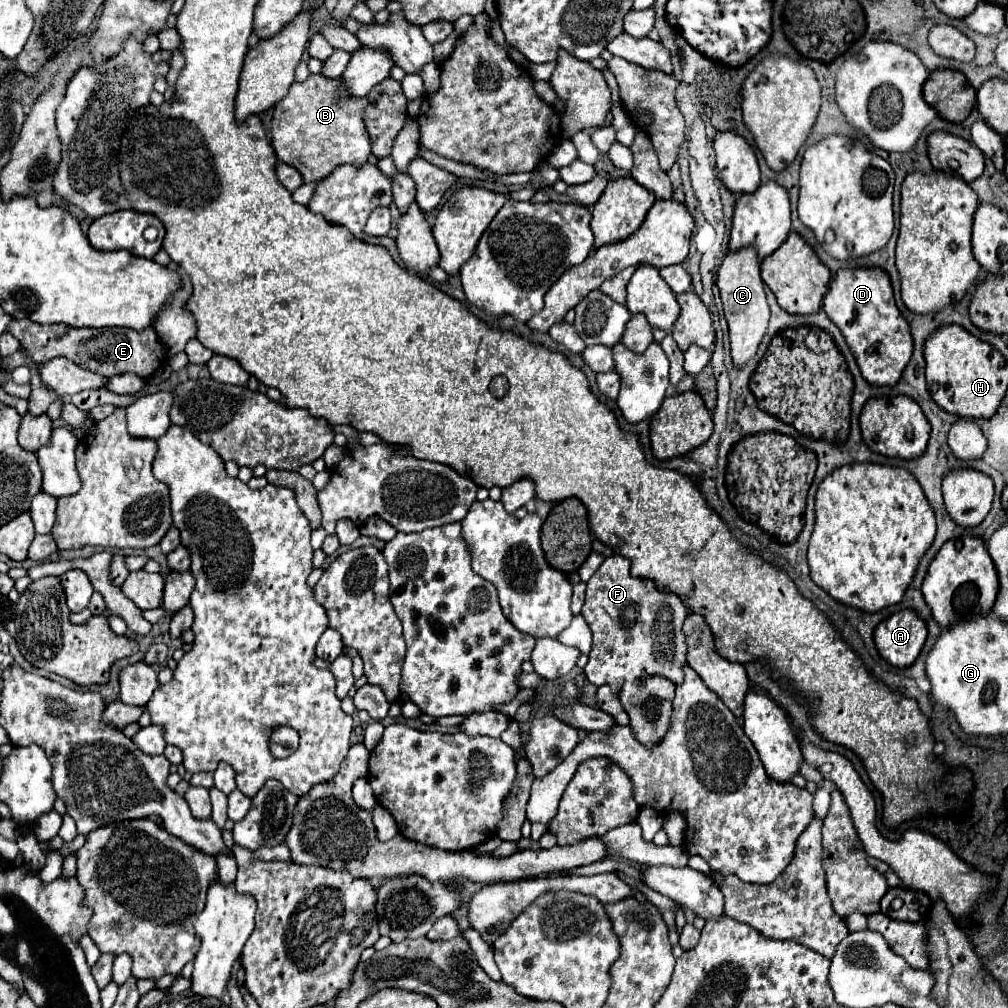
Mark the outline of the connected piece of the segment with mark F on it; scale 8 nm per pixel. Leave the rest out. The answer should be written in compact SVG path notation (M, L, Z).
M620 554L606 558L588 582L582 606L582 616L594 636L590 660L584 668L586 678L596 686L608 684L614 692L620 692L626 678L650 674L662 674L674 684L682 682L682 666L686 664L682 622L686 612L678 594L660 590L654 580L630 576L628 558Z

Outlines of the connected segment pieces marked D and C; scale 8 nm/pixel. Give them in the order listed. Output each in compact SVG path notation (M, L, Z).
M880 268L840 270L830 282L822 308L840 328L866 382L872 386L894 386L912 356L912 336L908 322L896 308L888 274Z
M740 250L738 254L726 254L720 272L718 272L718 288L722 298L724 316L730 328L730 352L732 362L740 370L744 368L758 352L758 346L766 334L770 310L766 304L764 282L760 278L760 260L754 250Z

